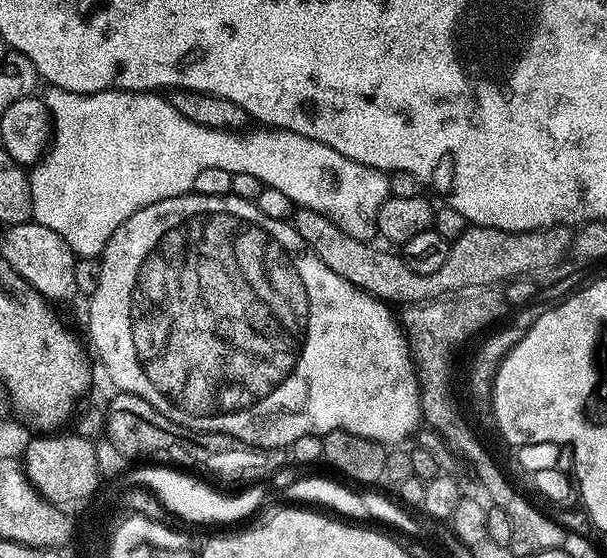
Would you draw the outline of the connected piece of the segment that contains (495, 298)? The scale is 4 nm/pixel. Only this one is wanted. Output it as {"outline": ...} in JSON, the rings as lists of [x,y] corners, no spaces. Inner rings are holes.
{"outline":[[[484,288],[479,292],[468,292],[461,297],[464,298],[461,302],[433,300],[408,304],[398,314],[404,336],[408,339],[408,348],[412,351],[412,365],[416,368],[416,380],[420,386],[420,413],[427,429],[436,430],[452,450],[476,470],[483,468],[488,450],[476,439],[477,431],[471,426],[472,431],[464,423],[464,418],[452,399],[452,370],[448,365],[452,362],[452,349],[455,346],[462,345],[479,330],[487,331],[491,322],[496,322],[503,316],[504,298],[498,291],[496,288]]]}

